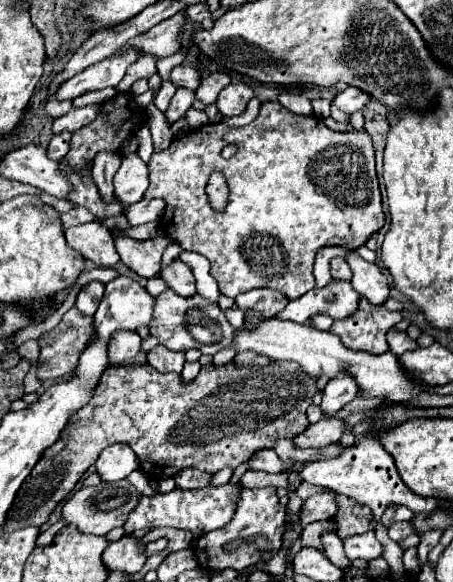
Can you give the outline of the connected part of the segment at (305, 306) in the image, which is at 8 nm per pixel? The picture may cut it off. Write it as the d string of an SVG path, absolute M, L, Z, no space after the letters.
M333 279L329 285L313 287L299 299L289 301L287 307L277 313L277 317L295 323L305 323L313 315L329 315L333 319L341 319L355 313L357 301L359 293L351 287L349 281Z

